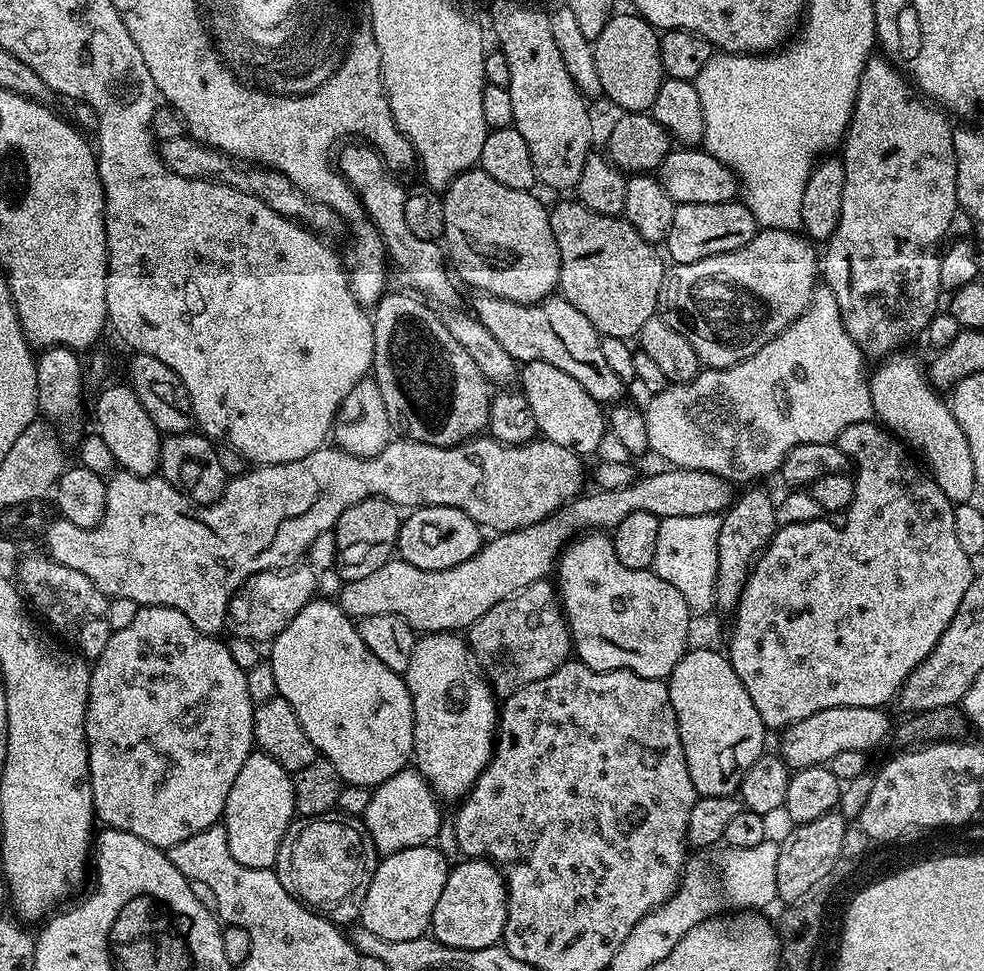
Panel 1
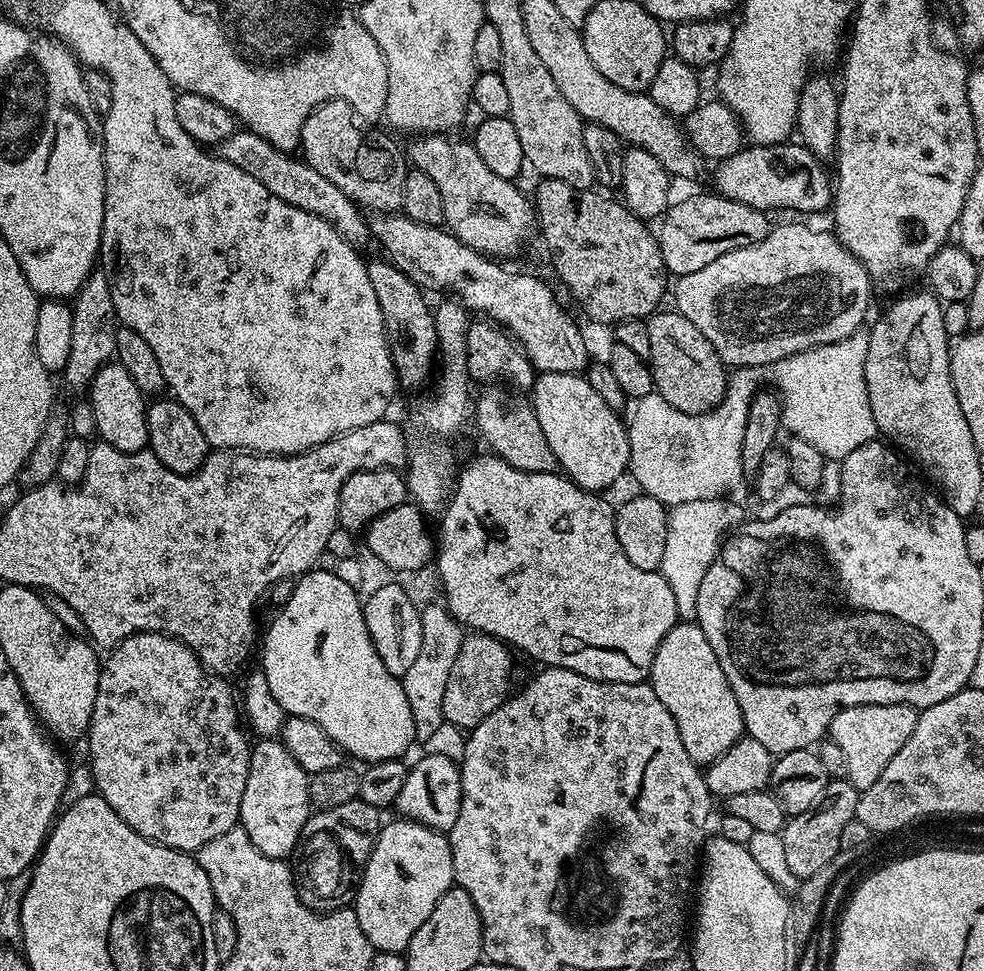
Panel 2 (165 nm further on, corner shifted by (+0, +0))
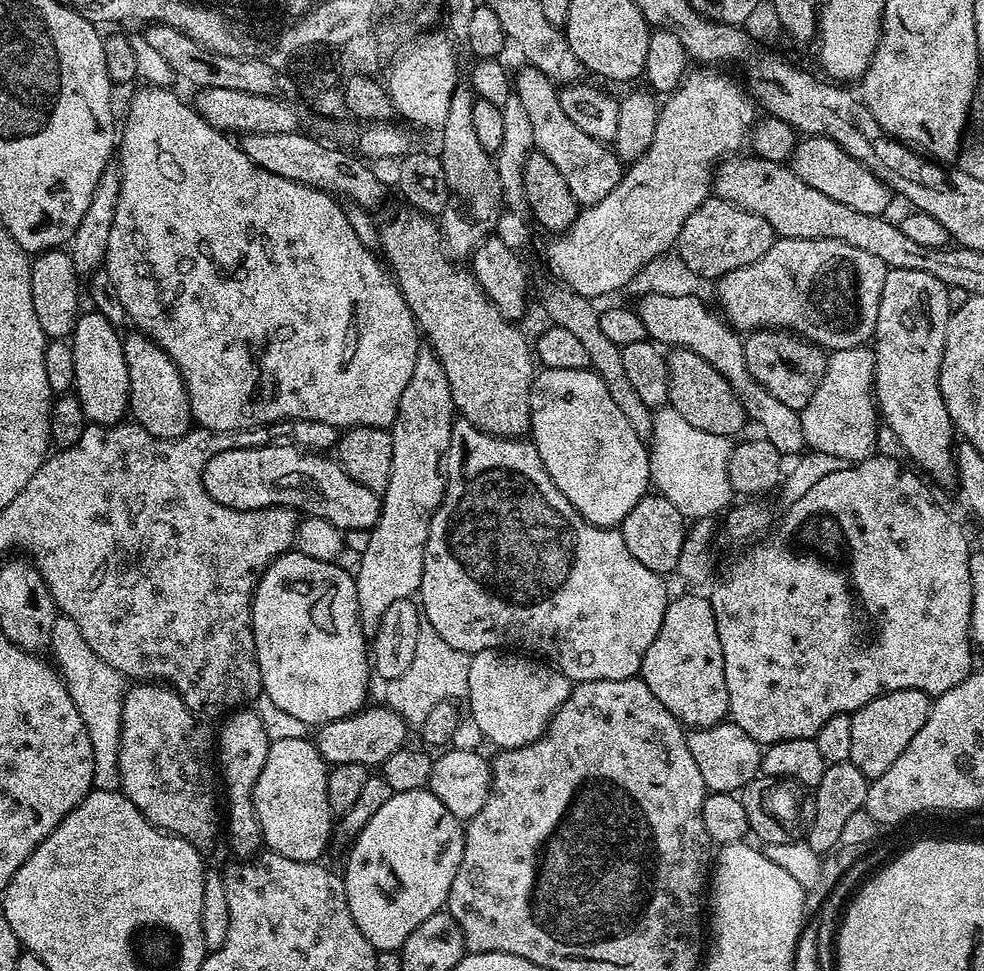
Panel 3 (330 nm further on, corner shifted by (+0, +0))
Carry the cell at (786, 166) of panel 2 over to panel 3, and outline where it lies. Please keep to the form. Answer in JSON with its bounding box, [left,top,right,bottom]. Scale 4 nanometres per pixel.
[790,136,894,216]

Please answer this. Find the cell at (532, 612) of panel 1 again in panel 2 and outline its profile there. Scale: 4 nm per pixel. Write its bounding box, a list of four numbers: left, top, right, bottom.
[442,632,513,730]

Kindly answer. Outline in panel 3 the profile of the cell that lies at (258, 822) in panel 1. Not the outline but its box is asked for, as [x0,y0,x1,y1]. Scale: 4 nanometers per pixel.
[254,738,334,864]

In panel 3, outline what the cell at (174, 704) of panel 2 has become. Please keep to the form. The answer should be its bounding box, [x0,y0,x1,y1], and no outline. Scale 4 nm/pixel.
[119,682,222,850]

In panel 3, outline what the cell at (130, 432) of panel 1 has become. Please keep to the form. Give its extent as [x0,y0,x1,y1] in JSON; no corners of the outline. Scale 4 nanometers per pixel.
[70,310,130,424]

